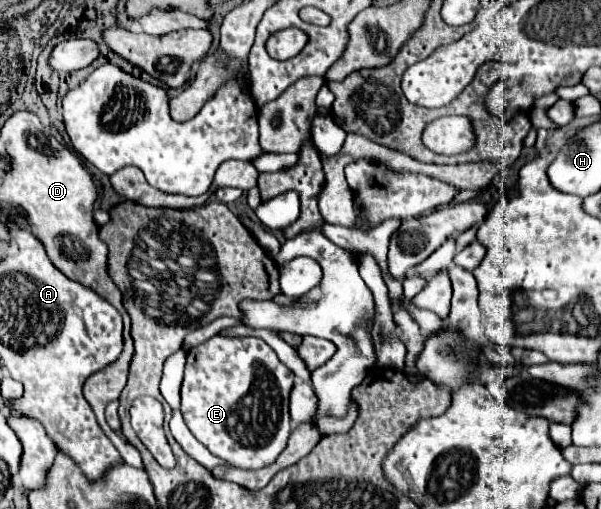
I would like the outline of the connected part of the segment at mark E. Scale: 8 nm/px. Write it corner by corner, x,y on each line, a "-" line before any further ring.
215,335
187,353
185,379
181,385
181,413
189,431
193,431
197,441
201,441
215,457
241,469
263,467
275,461
291,435
289,391
293,381
295,375
279,363
279,357
263,339

